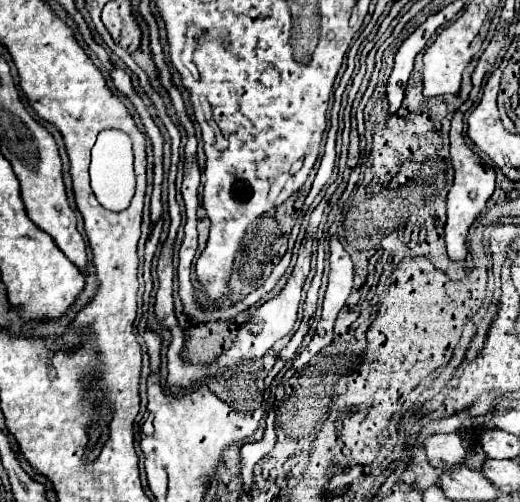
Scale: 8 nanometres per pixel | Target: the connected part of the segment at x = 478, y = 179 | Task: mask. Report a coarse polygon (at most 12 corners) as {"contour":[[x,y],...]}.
{"contour":[[463,113],[451,121],[455,181],[447,195],[445,243],[453,261],[467,255],[471,223],[495,191],[495,169],[463,139]]}

